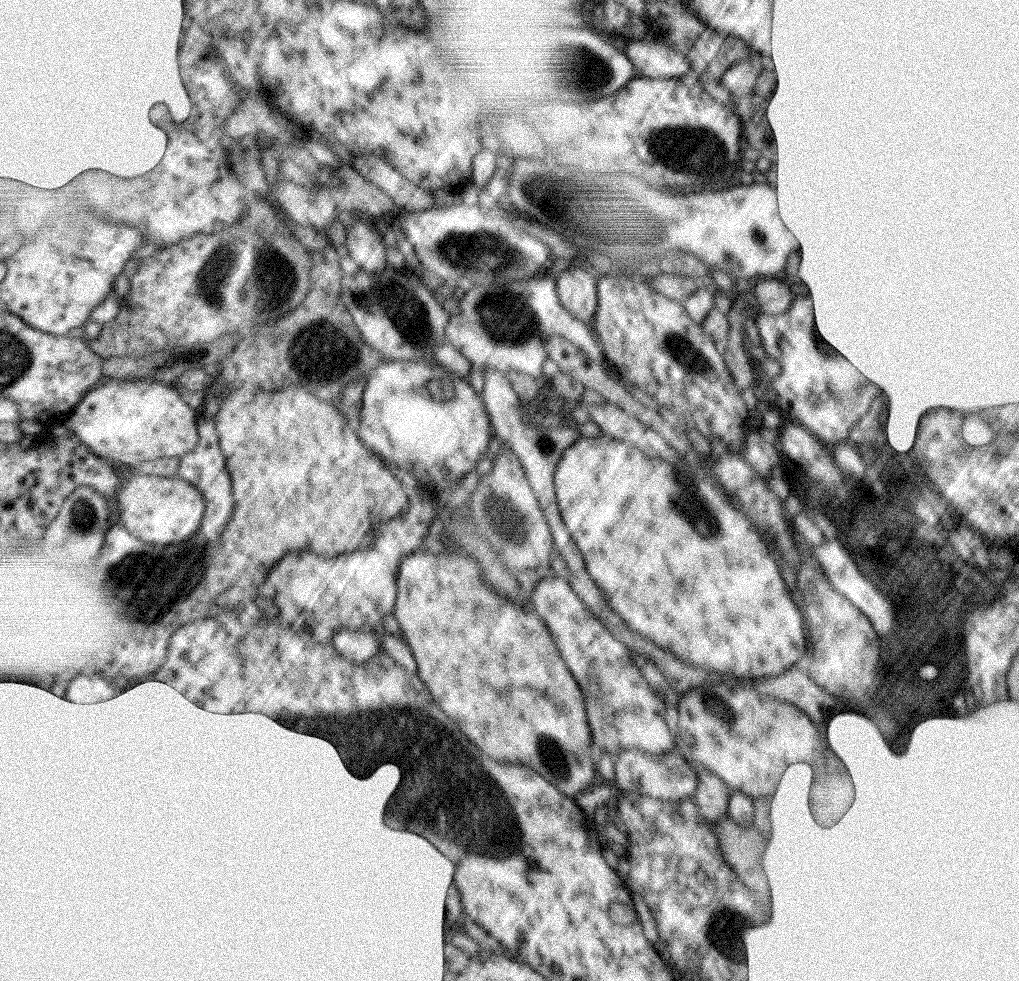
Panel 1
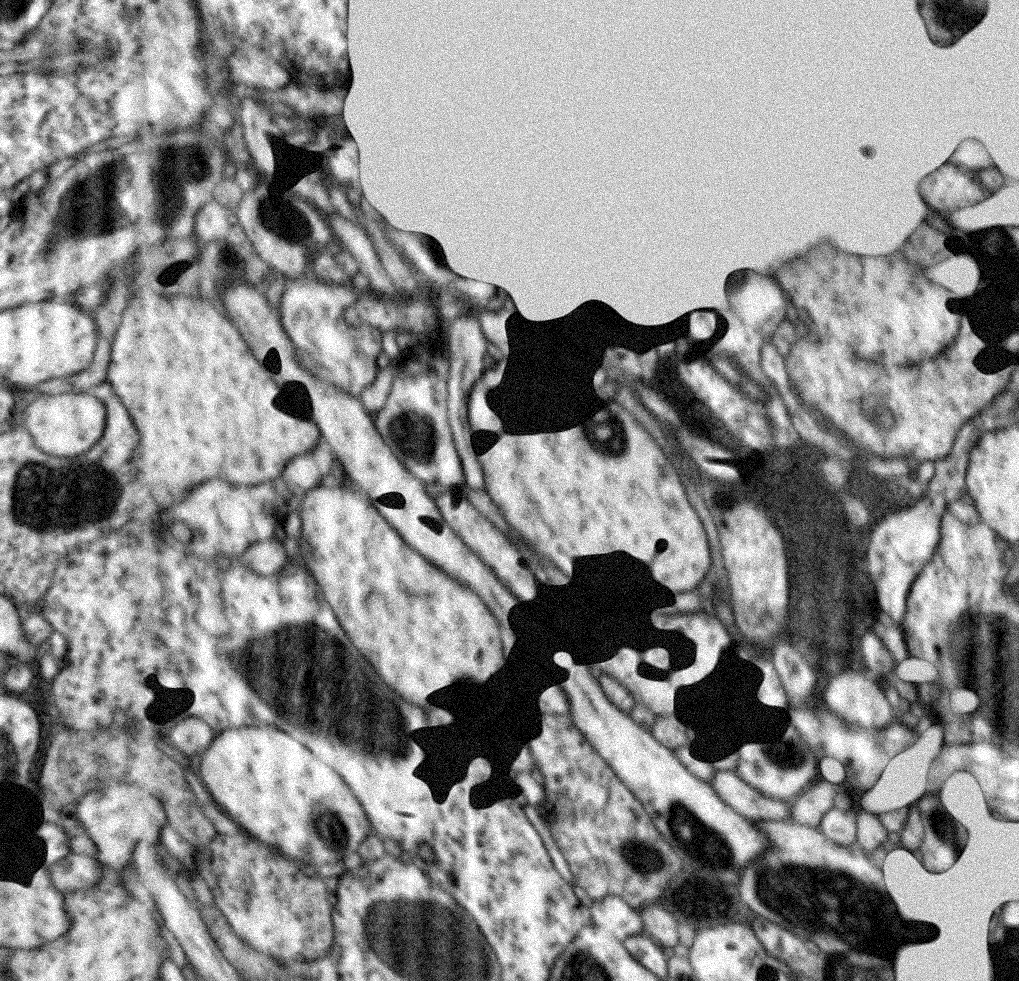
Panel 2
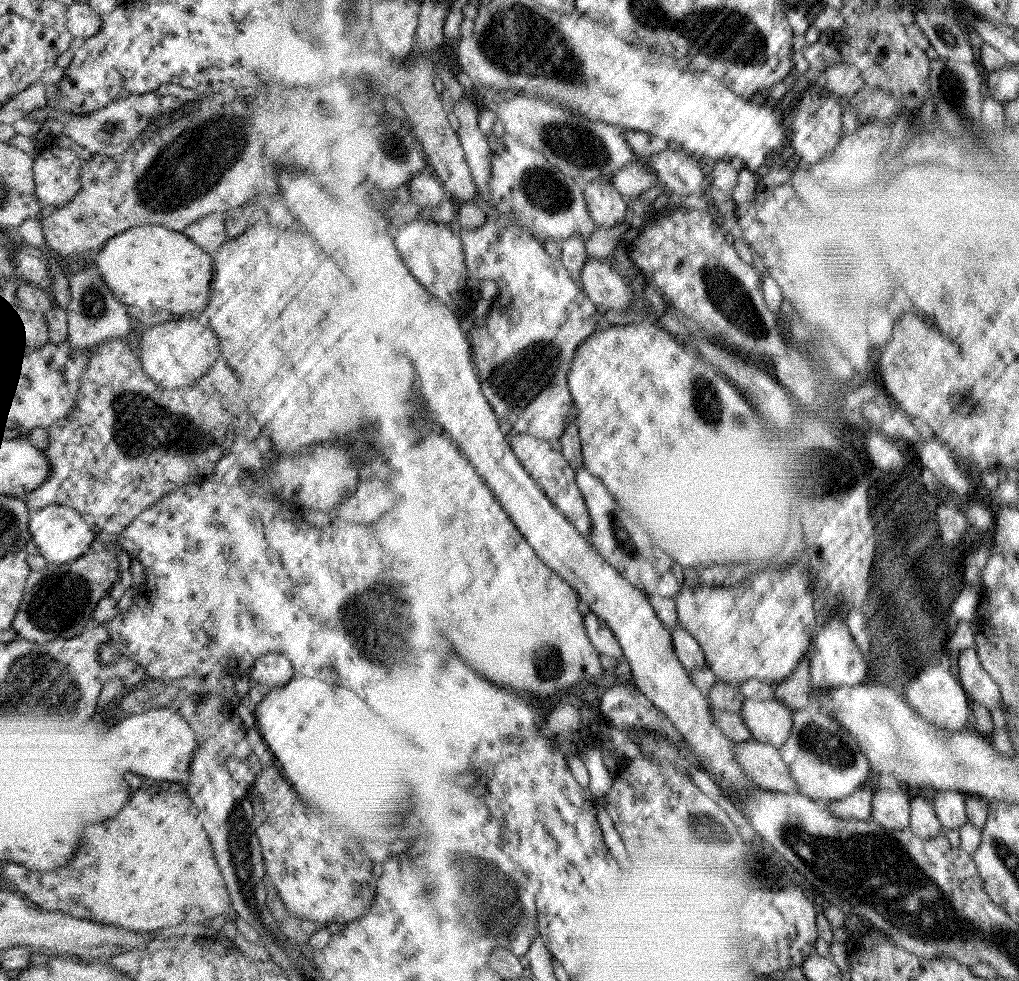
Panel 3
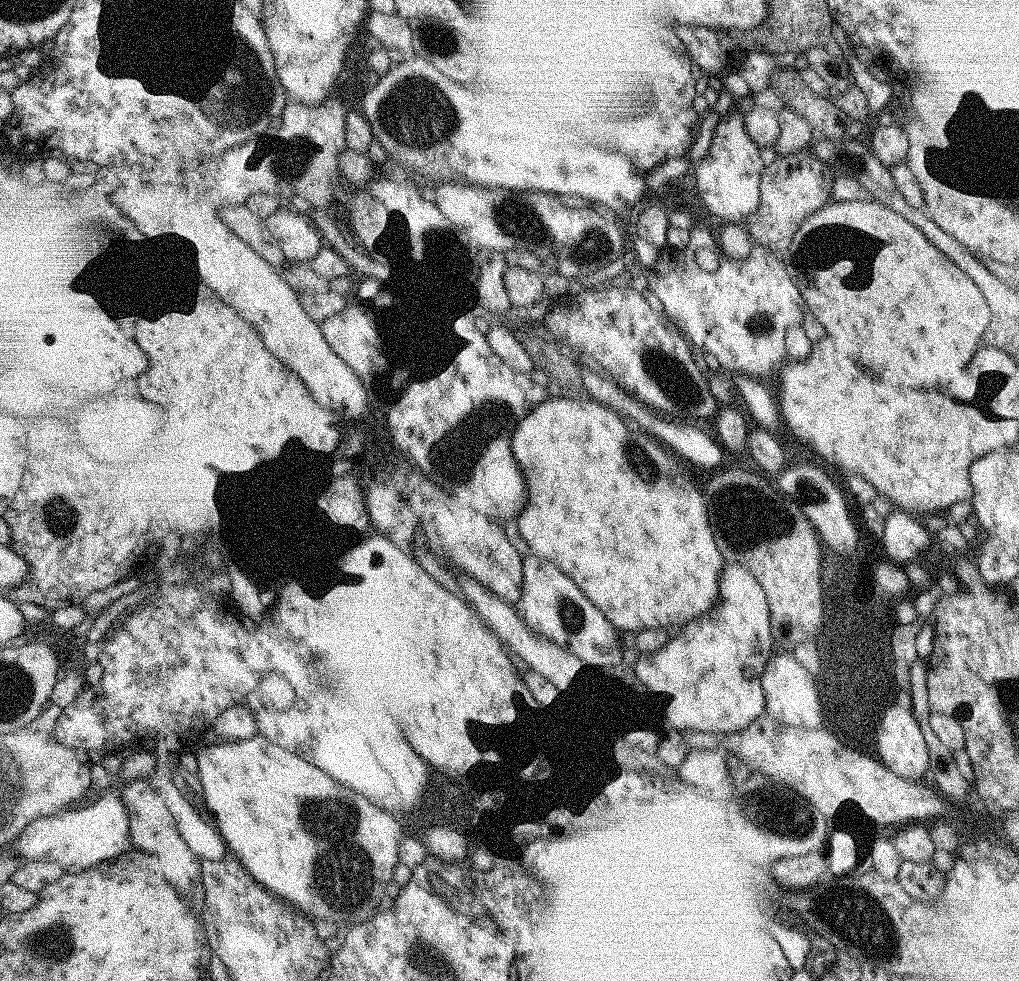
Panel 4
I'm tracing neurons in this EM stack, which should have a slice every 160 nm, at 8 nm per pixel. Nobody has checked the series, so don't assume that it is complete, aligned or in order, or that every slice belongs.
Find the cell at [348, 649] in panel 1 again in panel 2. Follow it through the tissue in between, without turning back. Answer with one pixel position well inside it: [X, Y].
[269, 559]

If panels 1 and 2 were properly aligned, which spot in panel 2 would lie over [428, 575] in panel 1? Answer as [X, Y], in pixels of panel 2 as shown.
[326, 495]

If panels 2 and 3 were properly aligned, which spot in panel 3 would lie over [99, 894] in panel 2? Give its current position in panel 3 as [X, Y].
[152, 829]

